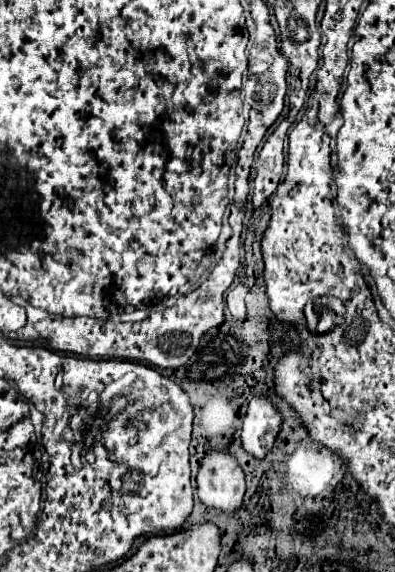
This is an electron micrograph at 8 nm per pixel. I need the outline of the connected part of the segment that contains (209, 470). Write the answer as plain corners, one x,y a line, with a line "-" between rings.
210,451
196,477
198,497
206,507
228,515
242,507
246,483
244,473
228,451

